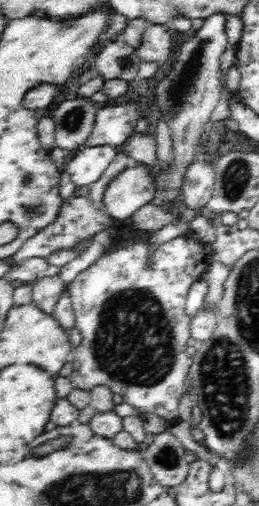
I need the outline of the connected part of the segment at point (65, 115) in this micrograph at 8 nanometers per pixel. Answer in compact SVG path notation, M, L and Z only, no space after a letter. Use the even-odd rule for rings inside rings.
M77 96L52 107L49 113L55 122L55 145L69 151L81 149L96 121L93 102Z

